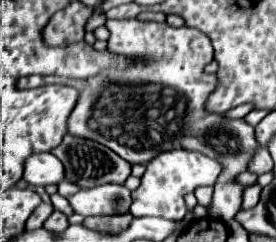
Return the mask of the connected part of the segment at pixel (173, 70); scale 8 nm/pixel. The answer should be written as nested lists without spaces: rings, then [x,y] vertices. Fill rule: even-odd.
[[[108,19],[106,27],[110,31],[108,51],[130,57],[130,67],[124,71],[102,71],[90,79],[30,75],[18,81],[18,89],[52,83],[76,87],[80,97],[70,113],[68,133],[98,141],[132,165],[146,165],[154,155],[168,149],[192,149],[220,161],[224,171],[214,185],[210,217],[228,223],[242,205],[244,187],[236,183],[236,175],[248,169],[248,161],[258,143],[254,139],[254,127],[242,119],[226,119],[224,115],[212,115],[204,109],[210,91],[216,87],[216,75],[204,73],[204,67],[214,59],[210,39],[198,29],[176,29],[168,23],[138,19]]]

